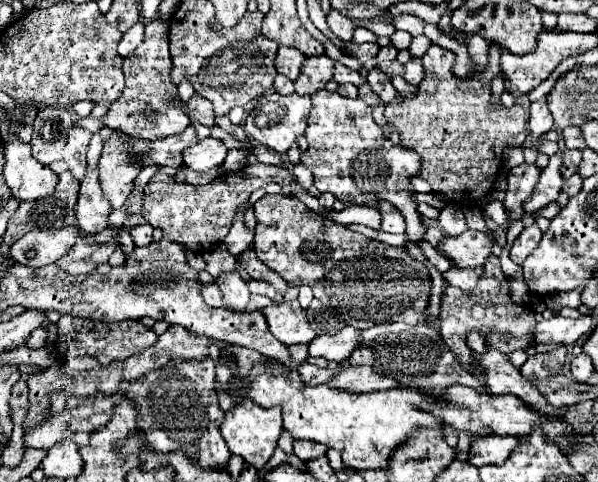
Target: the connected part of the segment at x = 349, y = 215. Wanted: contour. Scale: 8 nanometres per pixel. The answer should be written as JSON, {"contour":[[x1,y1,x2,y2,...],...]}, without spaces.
{"contour":[[349,205,345,207,343,211,335,211,335,209,329,209,327,215,341,223,341,225,353,225,353,223,359,223,359,225,367,225,371,229,381,229,381,217,379,217,379,211,373,209,373,207,367,207,367,205]]}

